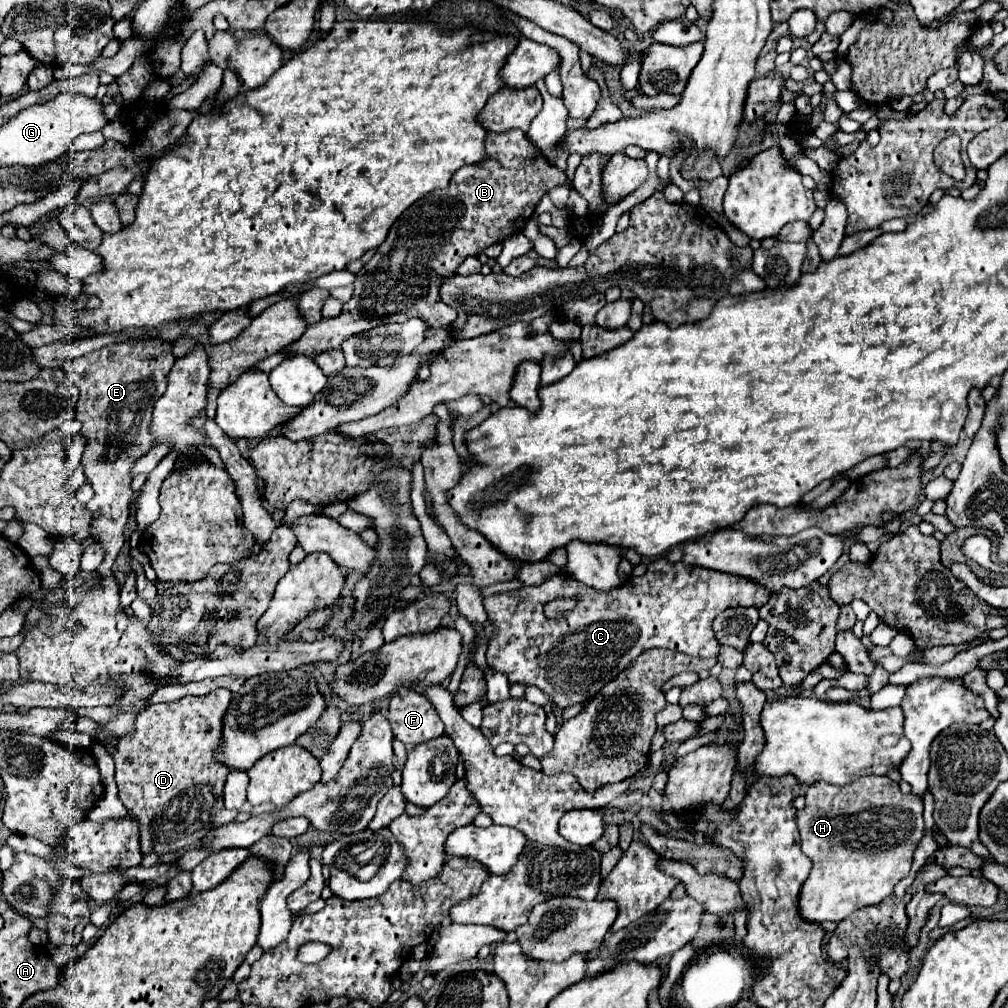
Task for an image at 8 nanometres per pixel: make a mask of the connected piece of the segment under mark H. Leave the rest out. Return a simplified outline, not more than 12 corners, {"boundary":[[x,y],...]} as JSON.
{"boundary":[[889,777],[813,783],[797,815],[813,867],[801,919],[893,893],[925,835]]}

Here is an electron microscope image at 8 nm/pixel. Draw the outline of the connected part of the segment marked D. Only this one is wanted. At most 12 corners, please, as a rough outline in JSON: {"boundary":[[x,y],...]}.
{"boundary":[[229,689],[149,705],[111,751],[143,855],[223,809]]}

